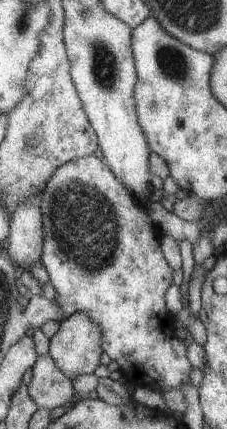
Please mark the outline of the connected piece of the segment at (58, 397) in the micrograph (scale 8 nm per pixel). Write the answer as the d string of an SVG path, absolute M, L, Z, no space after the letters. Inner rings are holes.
M48 353L37 355L31 368L30 382L25 389L36 406L49 411L57 406L72 404L77 396L69 378Z

